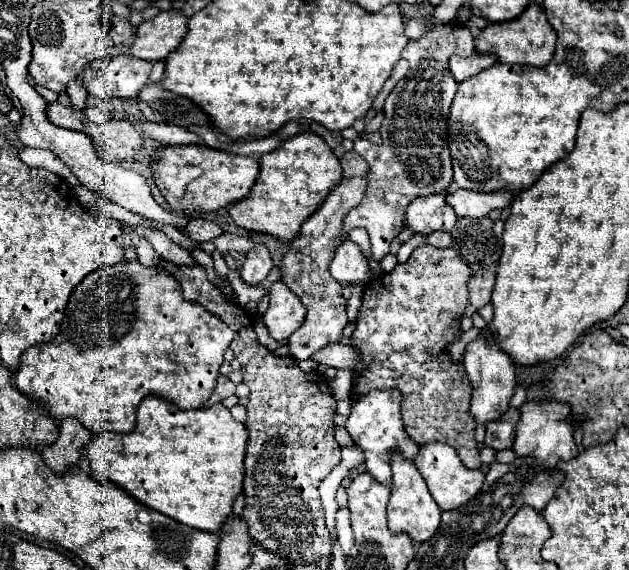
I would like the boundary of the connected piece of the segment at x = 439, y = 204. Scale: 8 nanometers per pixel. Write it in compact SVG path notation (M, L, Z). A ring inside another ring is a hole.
M446 192L426 198L416 198L404 214L404 226L412 234L428 236L432 232L450 232L454 228L456 214L446 204Z

